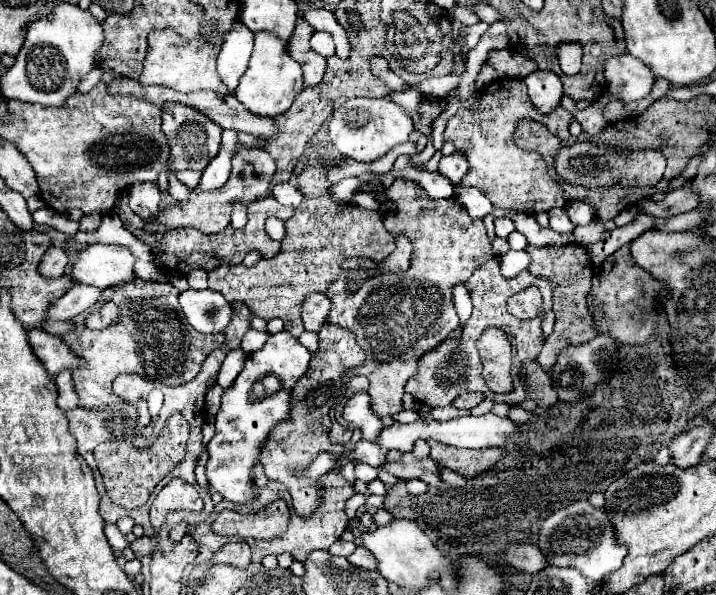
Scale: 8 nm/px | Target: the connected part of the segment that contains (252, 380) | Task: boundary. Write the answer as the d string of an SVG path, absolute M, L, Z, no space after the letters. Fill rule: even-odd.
M286 330L280 334L272 334L262 350L248 354L242 372L234 380L230 388L222 394L222 406L216 414L216 434L208 442L208 466L206 476L210 486L228 502L234 504L250 504L256 498L252 470L260 462L260 454L264 444L268 442L270 432L280 422L288 420L290 408L290 392L300 376L308 370L312 354ZM266 376L276 376L282 384L282 390L262 396L262 380Z

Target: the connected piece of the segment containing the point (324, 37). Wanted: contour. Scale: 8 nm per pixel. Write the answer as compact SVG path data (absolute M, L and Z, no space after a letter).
M316 31L310 39L311 47L320 55L330 57L335 53L335 45L331 35L324 31Z

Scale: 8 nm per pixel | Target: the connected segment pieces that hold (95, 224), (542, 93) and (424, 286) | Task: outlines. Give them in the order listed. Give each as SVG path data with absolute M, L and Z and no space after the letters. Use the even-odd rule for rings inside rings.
M86 214L82 220L80 220L80 230L82 232L96 232L102 224L102 216L100 214Z
M532 72L526 78L522 78L528 86L528 96L532 104L546 114L548 110L554 110L560 104L560 98L564 94L562 82L554 72Z
M396 178L392 182L392 186L384 190L379 212L383 216L384 228L394 238L406 236L412 242L414 252L412 252L410 268L406 272L380 272L378 266L374 266L370 260L364 260L364 268L368 268L372 272L372 276L368 276L368 282L360 284L358 290L348 292L350 282L348 282L346 274L352 272L354 268L360 268L360 264L356 266L356 262L346 260L344 266L342 266L344 276L340 276L340 280L336 284L332 284L326 292L326 296L332 302L328 322L352 330L356 334L358 346L366 352L366 362L362 366L358 366L356 370L352 370L352 374L360 374L360 376L366 376L370 380L370 390L368 390L370 408L380 418L382 416L392 416L392 414L402 410L404 384L412 374L416 374L418 358L424 352L438 346L452 330L458 328L460 318L456 314L452 288L456 284L464 284L476 268L486 264L486 260L494 258L484 222L480 218L476 218L476 220L470 218L468 212L464 210L464 206L454 204L454 202L456 202L454 198L430 200L428 194L416 182L412 182L408 178ZM456 220L458 220L458 232L452 232L452 226L456 226L454 224Z

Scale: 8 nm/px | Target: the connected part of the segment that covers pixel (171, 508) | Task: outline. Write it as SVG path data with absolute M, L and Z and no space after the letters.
M172 478L156 496L156 500L152 502L150 508L150 522L152 528L158 532L160 526L164 524L168 512L176 512L176 510L188 510L188 512L200 512L202 506L202 498L198 496L196 488L180 478Z

